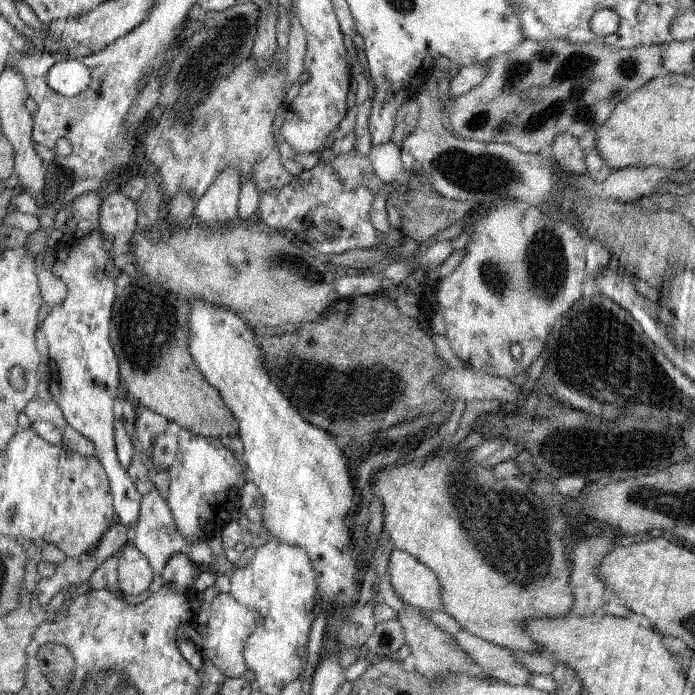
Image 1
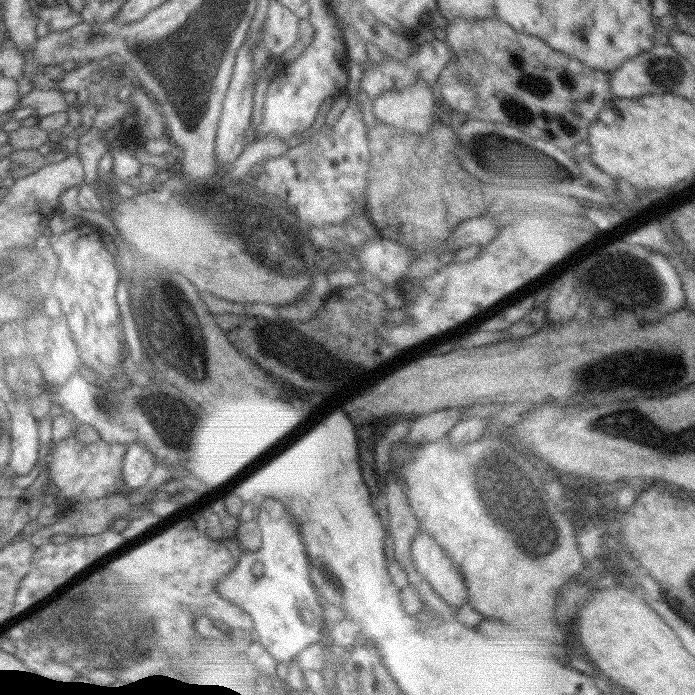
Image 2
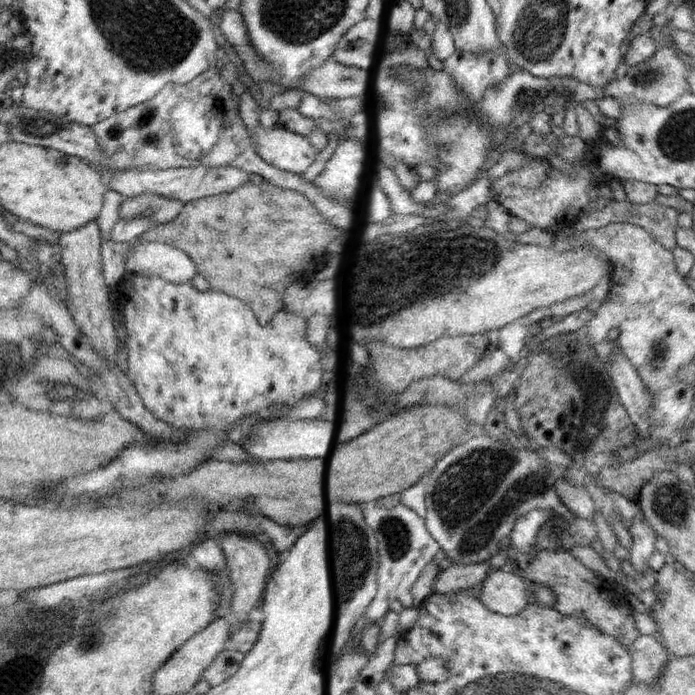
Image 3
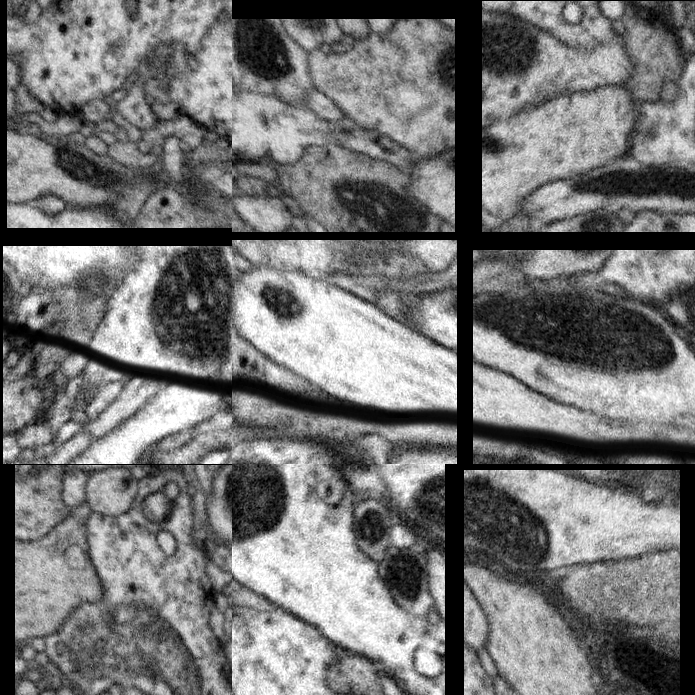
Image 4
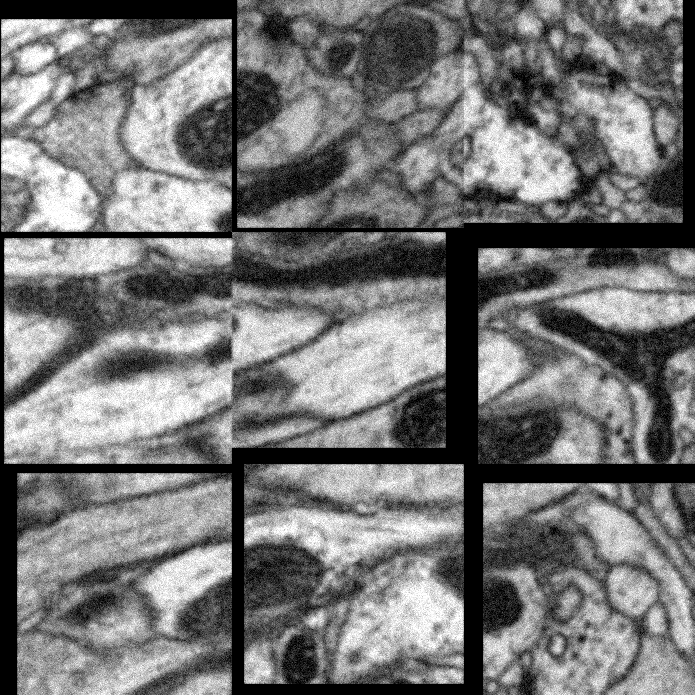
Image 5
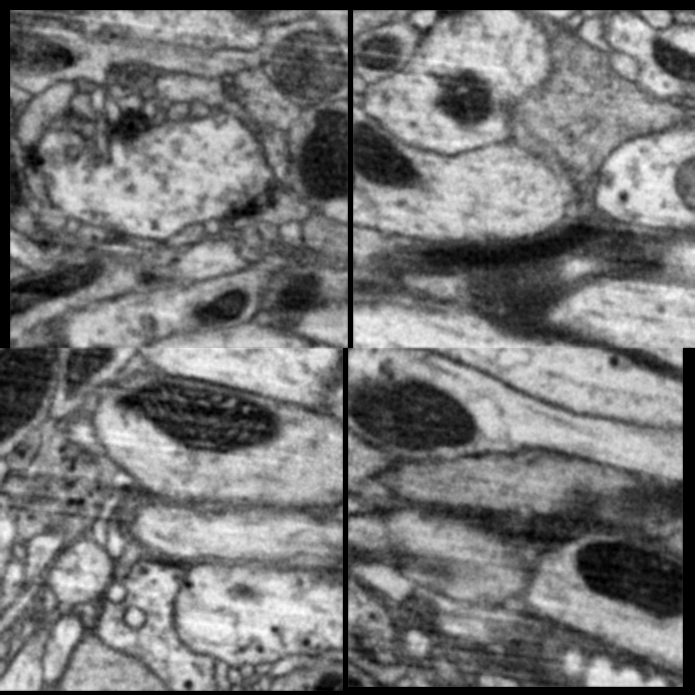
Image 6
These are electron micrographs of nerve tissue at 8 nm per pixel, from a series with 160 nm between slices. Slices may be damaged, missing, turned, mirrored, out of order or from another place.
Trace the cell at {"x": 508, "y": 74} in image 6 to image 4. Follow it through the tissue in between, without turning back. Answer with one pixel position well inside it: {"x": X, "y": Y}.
{"x": 435, "y": 92}

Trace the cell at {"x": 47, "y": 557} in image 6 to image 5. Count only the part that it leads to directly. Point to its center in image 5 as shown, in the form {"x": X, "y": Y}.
{"x": 650, "y": 341}

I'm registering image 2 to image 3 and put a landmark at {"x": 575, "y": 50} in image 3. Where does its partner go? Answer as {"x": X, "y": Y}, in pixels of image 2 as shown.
{"x": 75, "y": 1}

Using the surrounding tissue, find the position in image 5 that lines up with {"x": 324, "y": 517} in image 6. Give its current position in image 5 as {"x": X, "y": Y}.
{"x": 411, "y": 509}

